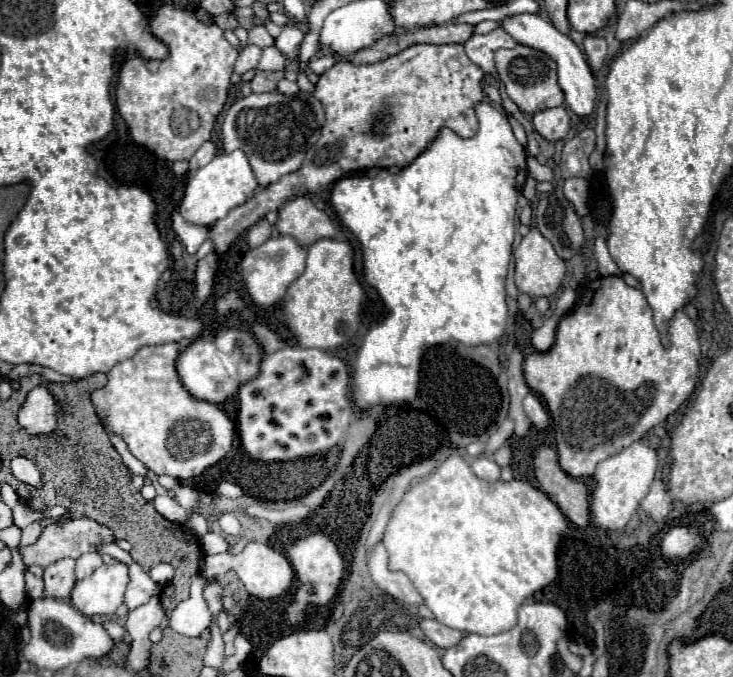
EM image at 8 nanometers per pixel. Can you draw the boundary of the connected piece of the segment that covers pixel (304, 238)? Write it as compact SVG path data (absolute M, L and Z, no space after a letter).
M295 197L279 209L277 231L297 239L301 247L307 247L317 239L335 237L333 221L325 211L317 209L309 197Z

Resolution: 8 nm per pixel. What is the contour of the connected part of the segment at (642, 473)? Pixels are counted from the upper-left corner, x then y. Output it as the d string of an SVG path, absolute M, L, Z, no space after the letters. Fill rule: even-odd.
M643 441L633 443L625 451L601 461L593 475L595 487L591 491L591 521L603 531L621 531L637 513L641 499L649 493L657 471L657 453Z

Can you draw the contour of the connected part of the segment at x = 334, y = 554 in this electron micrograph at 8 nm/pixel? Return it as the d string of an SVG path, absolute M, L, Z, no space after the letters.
M313 533L307 539L299 539L289 547L289 559L297 571L299 589L295 601L287 607L287 625L297 625L303 621L307 605L323 607L335 595L343 577L343 557L339 559L337 545L329 537L325 537L323 533Z

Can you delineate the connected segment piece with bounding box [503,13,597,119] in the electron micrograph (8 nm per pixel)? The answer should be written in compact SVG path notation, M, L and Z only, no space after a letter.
M523 13L511 19L503 21L503 29L521 45L533 47L537 51L545 51L545 55L549 55L555 63L557 63L557 75L559 75L559 87L565 95L565 105L569 111L573 111L575 115L587 119L593 115L595 109L595 79L587 67L587 61L581 53L581 49L563 33L559 33L547 19L533 15L533 13Z

